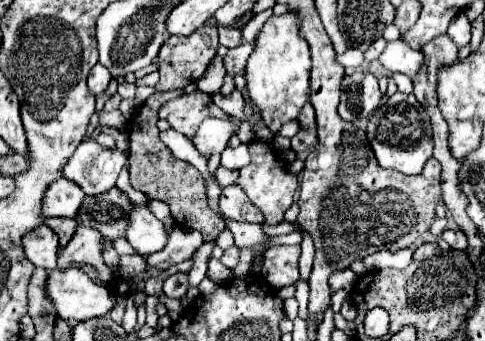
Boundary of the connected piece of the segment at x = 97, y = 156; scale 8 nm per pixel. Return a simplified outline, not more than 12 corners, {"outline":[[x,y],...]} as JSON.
{"outline":[[78,144],[62,176],[84,194],[116,186],[128,150]]}

